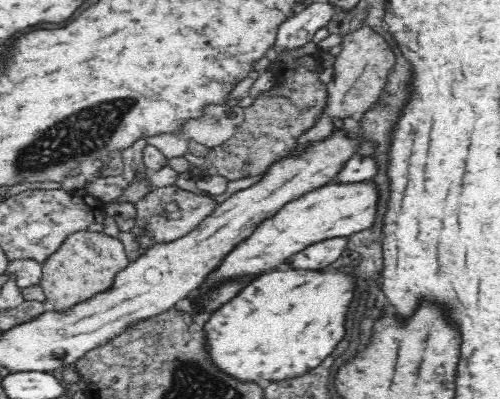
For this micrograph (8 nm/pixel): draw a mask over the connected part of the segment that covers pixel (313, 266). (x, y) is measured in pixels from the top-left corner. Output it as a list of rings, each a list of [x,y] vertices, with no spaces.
[[[331,238],[315,243],[291,256],[286,267],[293,270],[325,270],[329,264],[342,257],[347,251],[346,238]]]

